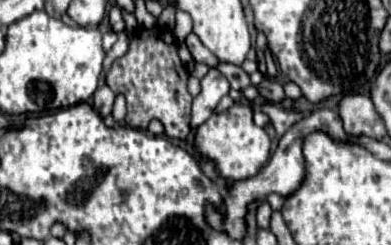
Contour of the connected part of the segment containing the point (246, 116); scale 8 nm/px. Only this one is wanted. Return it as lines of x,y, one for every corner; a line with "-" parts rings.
236,103
230,109
222,111
222,113
214,113
206,123
202,123
196,129
194,135
194,157
196,159
210,159
214,161
214,167
218,167
218,175
222,175
222,179
230,179
230,181
238,181
238,179
250,179
254,177
264,163
270,157
270,139
266,135
266,131
262,127
256,127
252,121
252,109
246,103

